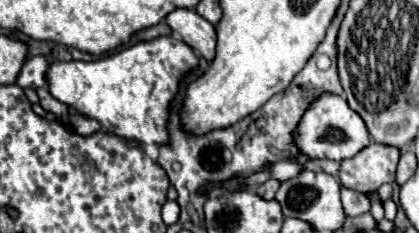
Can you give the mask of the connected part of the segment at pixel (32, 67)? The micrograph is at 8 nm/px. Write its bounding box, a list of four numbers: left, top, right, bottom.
[16,56,48,88]

